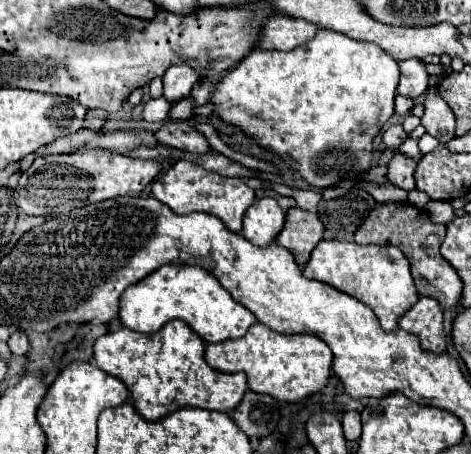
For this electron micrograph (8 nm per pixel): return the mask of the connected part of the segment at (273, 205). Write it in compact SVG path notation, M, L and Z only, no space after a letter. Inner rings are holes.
M261 198L255 200L243 216L243 236L255 246L269 246L285 224L285 214L277 200Z

